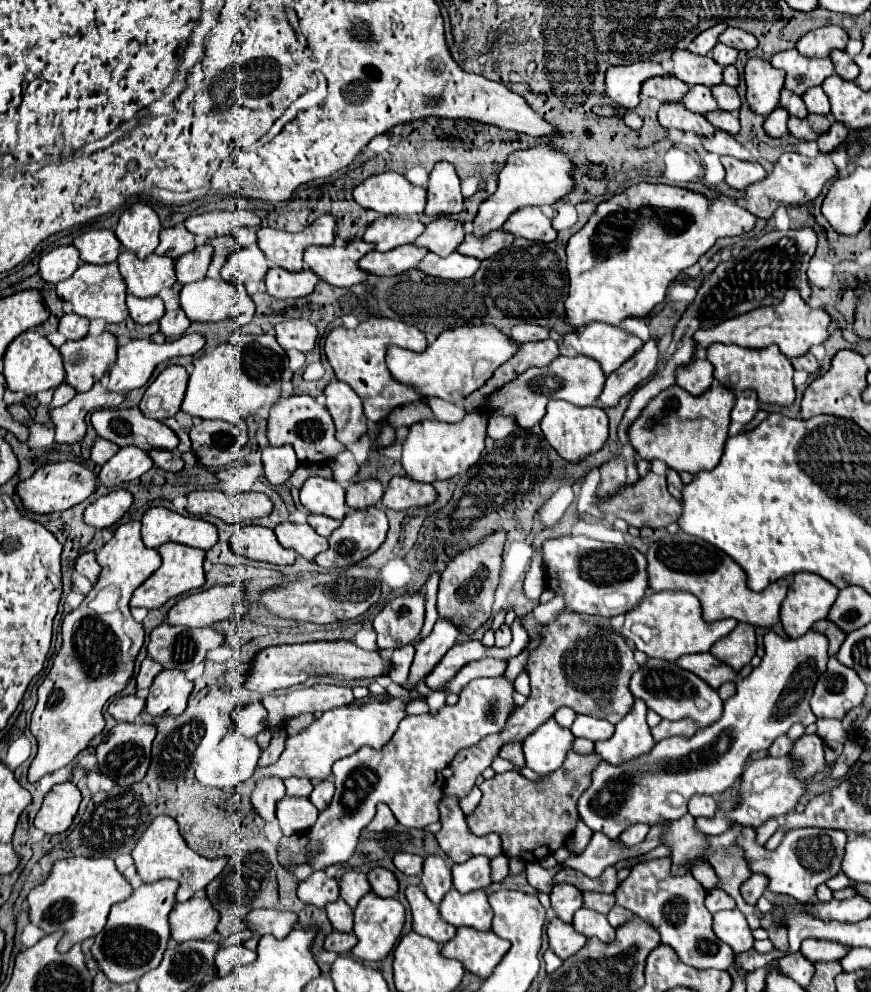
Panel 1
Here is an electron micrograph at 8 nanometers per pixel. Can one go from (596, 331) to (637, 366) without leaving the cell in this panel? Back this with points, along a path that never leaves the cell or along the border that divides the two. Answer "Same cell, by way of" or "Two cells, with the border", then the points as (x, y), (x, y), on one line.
Two cells, with the border (606, 377), (610, 376), (613, 372), (615, 372), (617, 368), (620, 368), (627, 360), (630, 360), (641, 348), (643, 348), (645, 342)

